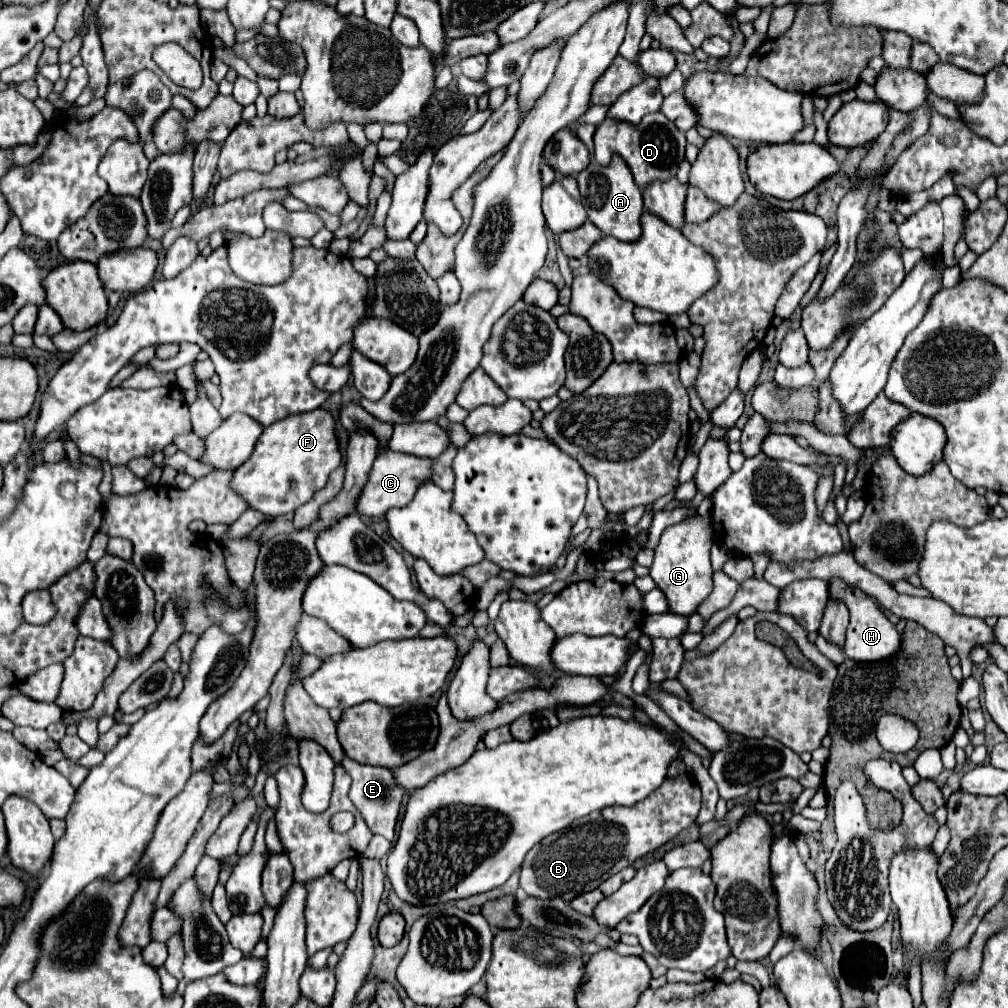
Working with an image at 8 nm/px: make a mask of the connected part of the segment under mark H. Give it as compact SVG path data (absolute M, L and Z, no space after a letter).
M836 578L834 582L830 582L830 598L842 600L850 610L850 624L848 624L846 642L844 642L844 652L848 658L852 658L854 662L880 662L880 660L892 658L894 654L900 654L902 636L896 632L894 624L884 616L884 612L878 608L876 602L872 602L868 594Z

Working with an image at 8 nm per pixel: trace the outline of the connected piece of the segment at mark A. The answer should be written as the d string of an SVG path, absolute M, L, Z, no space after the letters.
M612 156L608 166L592 162L578 176L578 186L582 194L582 204L588 212L588 218L608 236L614 236L624 242L634 242L640 238L640 214L642 214L642 192L636 186L632 172L620 156Z

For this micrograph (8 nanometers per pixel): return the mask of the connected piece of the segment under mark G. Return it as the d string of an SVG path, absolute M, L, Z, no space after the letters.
M694 516L688 520L682 520L674 526L668 526L660 542L656 546L654 564L650 568L650 576L658 584L658 588L664 592L670 612L690 616L696 612L698 604L712 592L712 566L710 566L710 548L714 544L712 540L712 524L706 516Z

